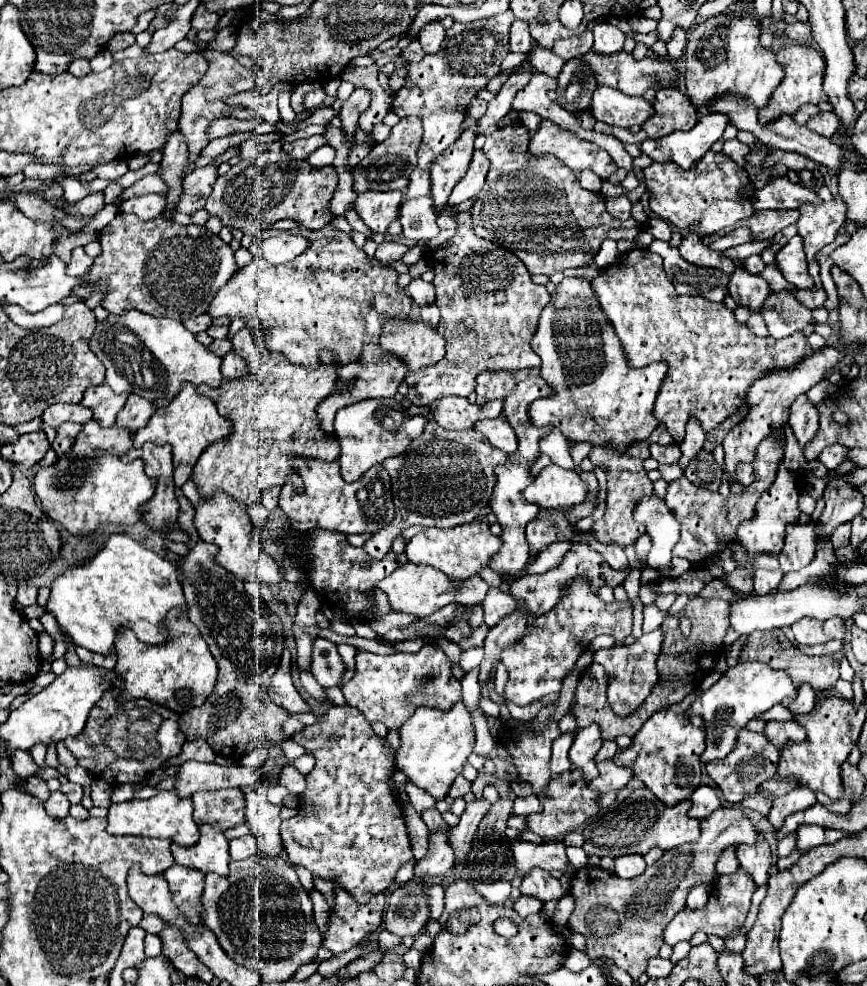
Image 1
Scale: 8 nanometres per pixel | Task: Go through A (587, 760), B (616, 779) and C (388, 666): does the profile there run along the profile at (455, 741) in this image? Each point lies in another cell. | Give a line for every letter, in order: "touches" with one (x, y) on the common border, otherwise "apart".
A: apart
B: apart
C: touches (430, 708)

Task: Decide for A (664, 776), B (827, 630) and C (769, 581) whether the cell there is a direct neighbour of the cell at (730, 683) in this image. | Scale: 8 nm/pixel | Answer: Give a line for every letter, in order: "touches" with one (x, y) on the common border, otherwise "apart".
A: touches (704, 730)
B: apart
C: apart

